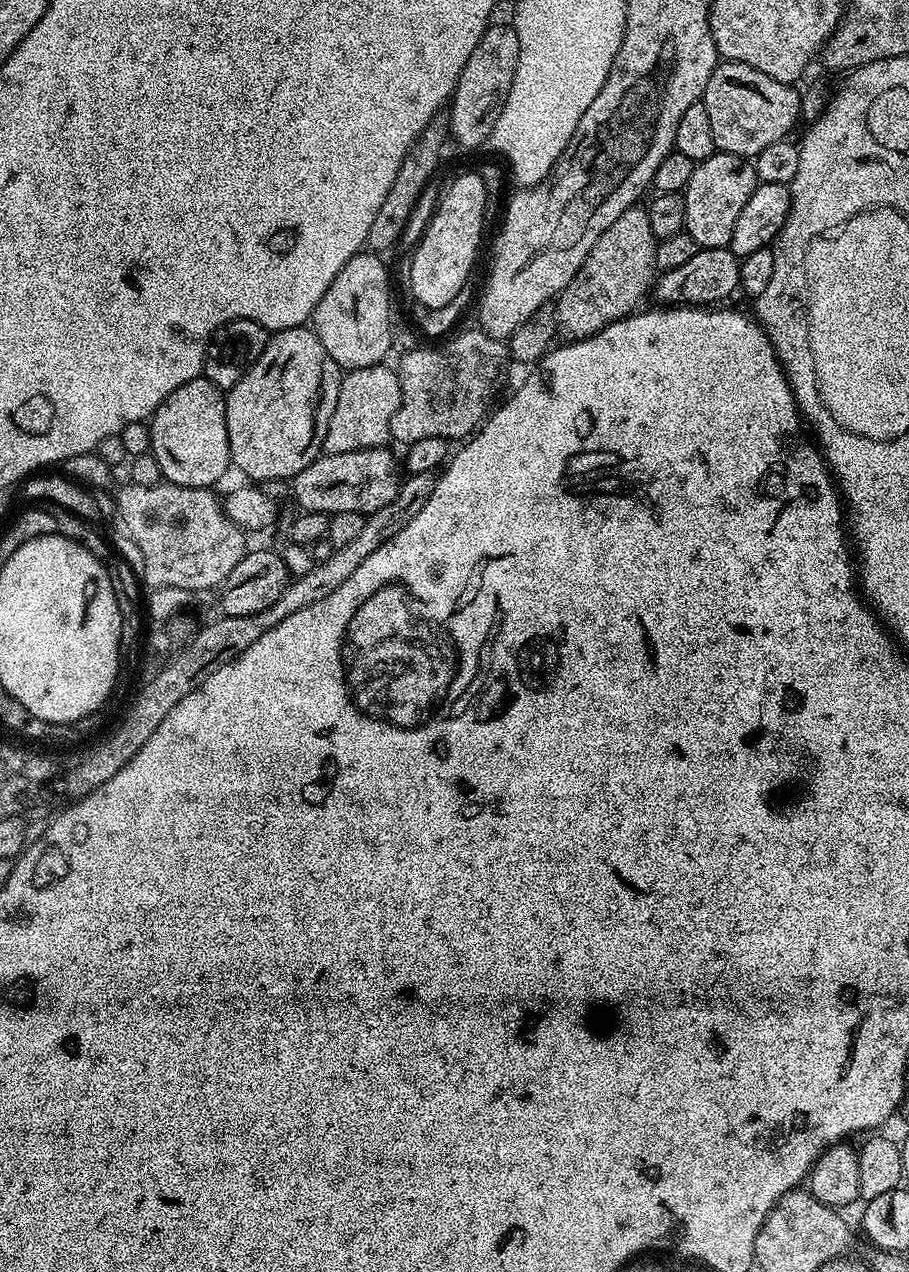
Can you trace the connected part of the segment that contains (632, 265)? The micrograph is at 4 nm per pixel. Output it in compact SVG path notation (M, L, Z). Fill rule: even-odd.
M633 206L627 208L594 242L590 254L582 262L578 274L570 278L570 282L561 290L559 296L554 301L556 309L556 327L561 337L569 341L584 340L588 336L598 334L606 326L613 324L615 320L621 320L624 316L631 316L633 312L641 307L640 299L644 295L649 295L654 284L654 277L658 269L654 262L656 253L656 235L650 230L650 218L647 207Z

